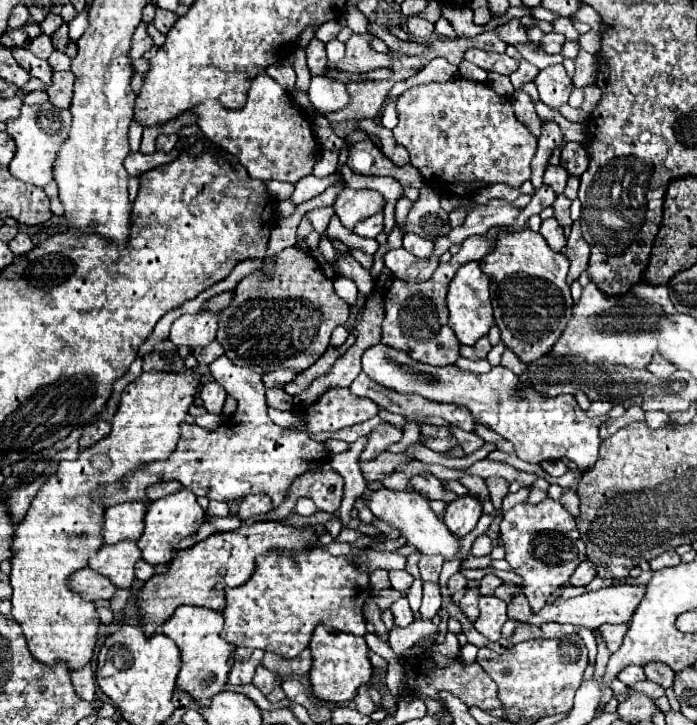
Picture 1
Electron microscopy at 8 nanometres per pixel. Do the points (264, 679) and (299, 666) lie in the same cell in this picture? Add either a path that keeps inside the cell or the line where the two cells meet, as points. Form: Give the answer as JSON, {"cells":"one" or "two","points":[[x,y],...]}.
{"cells":"two","points":[[261,664],[264,665],[267,669],[270,669],[273,673],[276,673],[280,680]]}

